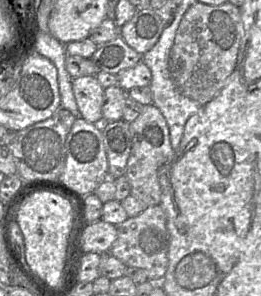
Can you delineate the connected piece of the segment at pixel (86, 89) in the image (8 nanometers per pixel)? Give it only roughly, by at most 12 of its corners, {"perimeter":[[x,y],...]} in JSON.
{"perimeter":[[95,75],[72,79],[79,116],[102,124],[104,88]]}

